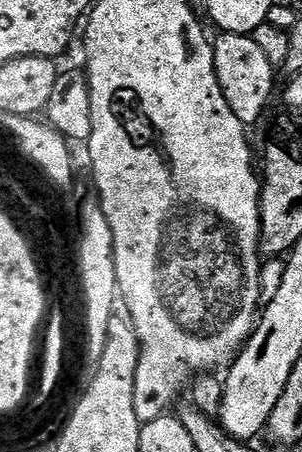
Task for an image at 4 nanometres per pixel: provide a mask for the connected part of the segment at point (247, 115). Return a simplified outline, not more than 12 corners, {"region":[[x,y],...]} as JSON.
{"region":[[220,33],[215,71],[233,116],[251,125],[277,70],[251,36]]}

